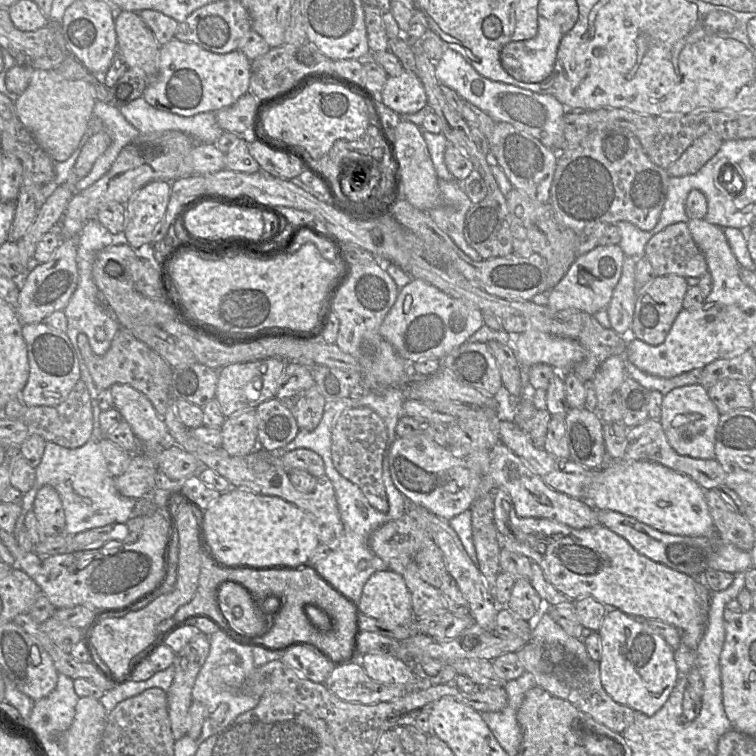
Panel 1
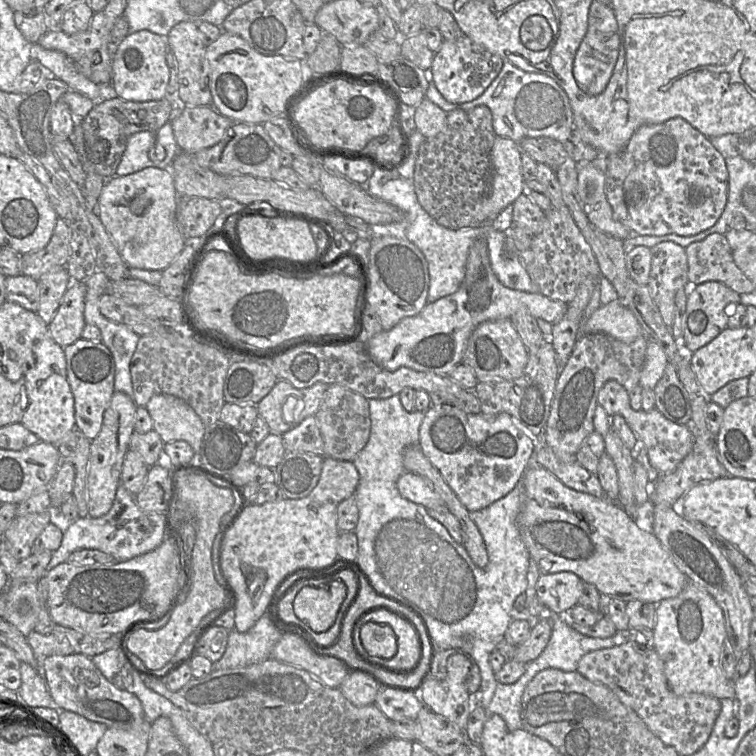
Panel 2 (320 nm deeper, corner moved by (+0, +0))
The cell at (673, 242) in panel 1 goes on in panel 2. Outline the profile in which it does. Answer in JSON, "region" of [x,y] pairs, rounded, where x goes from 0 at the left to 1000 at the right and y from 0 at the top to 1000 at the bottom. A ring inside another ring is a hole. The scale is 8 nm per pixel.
{"region":[[[942,308],[906,327],[914,378],[938,372],[956,374],[976,389],[999,385],[996,374],[974,352],[958,310]]]}

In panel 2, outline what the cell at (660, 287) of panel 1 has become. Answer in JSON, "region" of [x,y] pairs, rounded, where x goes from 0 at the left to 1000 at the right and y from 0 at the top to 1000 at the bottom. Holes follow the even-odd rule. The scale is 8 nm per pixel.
{"region":[[[938,372],[911,381],[906,411],[901,419],[901,437],[906,458],[913,464],[933,458],[963,433],[963,418],[959,414],[963,402],[980,402],[979,389],[956,374]]]}

